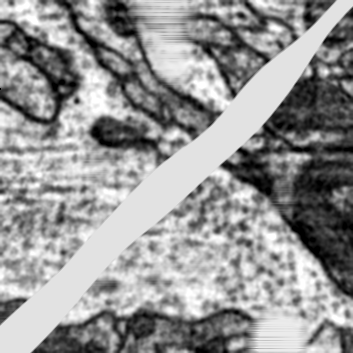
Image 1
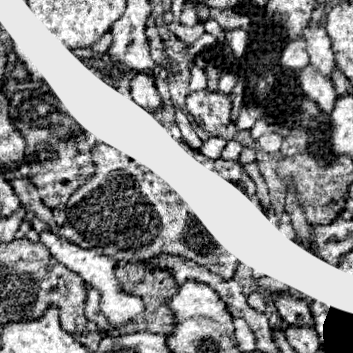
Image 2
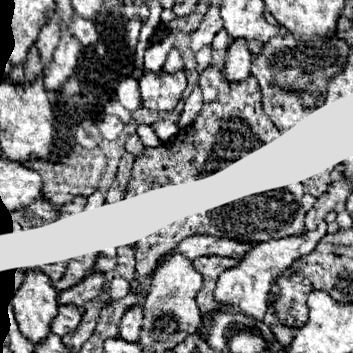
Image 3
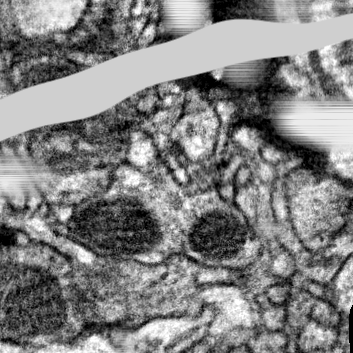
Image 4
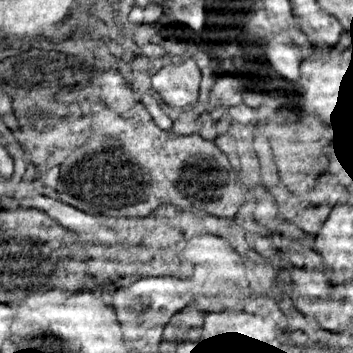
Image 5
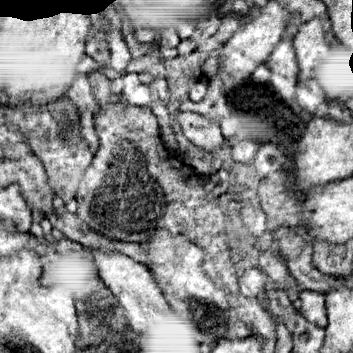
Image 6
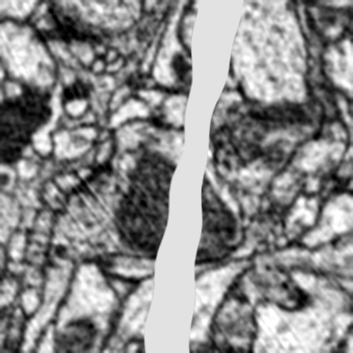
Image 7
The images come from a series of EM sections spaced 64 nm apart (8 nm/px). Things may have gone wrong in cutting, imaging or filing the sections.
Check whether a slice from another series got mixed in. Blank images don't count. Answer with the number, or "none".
1

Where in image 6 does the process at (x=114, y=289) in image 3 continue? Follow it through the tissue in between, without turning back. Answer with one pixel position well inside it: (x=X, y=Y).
(x=251, y=283)

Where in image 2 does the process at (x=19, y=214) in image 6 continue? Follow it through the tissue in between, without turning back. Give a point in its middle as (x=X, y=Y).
(x=4, y=203)

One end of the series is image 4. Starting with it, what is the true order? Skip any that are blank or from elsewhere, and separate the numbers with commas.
4, 5, 2, 3, 7, 6

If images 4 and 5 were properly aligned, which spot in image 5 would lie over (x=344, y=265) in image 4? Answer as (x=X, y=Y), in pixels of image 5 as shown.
(x=332, y=212)

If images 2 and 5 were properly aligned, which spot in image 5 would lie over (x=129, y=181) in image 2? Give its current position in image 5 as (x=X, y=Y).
(x=118, y=140)

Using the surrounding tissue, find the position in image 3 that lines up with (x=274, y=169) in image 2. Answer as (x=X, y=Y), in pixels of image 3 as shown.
(x=104, y=156)

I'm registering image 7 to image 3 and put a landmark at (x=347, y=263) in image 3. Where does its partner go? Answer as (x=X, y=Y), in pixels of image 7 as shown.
(x=292, y=279)

